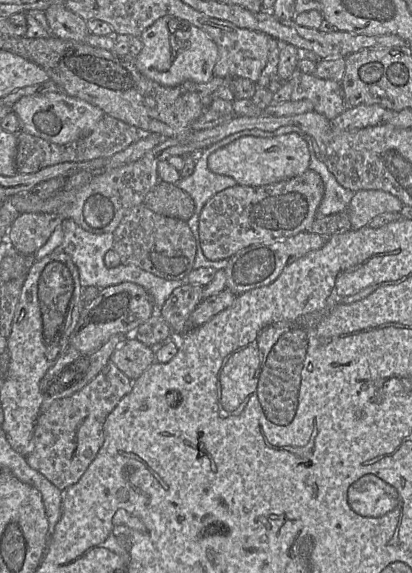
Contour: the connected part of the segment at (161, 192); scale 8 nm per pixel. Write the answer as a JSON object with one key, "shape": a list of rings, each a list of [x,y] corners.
{"shape":[[[159,181],[143,204],[151,211],[187,222],[195,211],[192,197],[176,184]]]}

